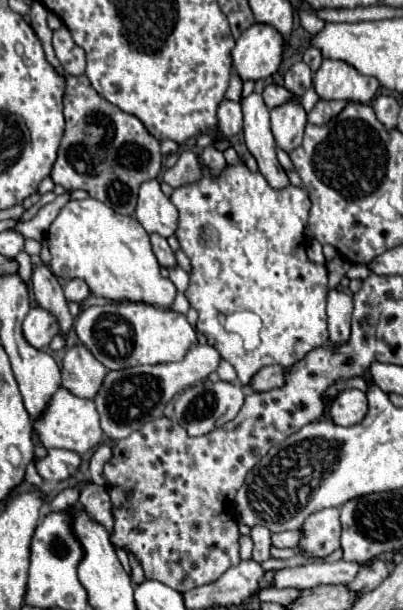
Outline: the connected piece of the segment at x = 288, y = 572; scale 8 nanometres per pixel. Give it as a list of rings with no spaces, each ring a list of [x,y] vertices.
[[[336,561],[336,563],[312,563],[312,565],[296,565],[296,567],[284,567],[274,571],[274,589],[286,589],[286,587],[296,587],[296,589],[314,589],[320,585],[344,585],[354,579],[358,573],[358,563],[346,563],[346,561]]]

